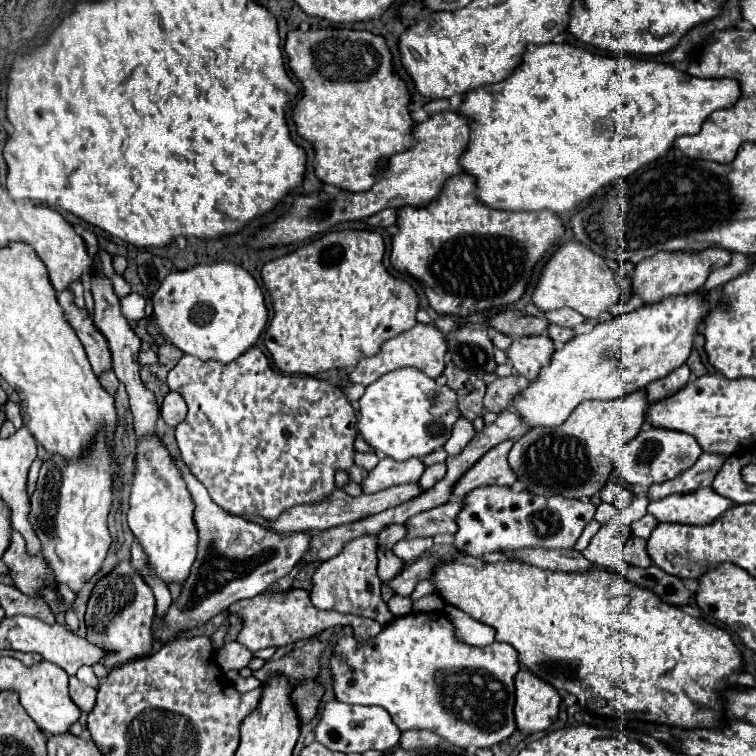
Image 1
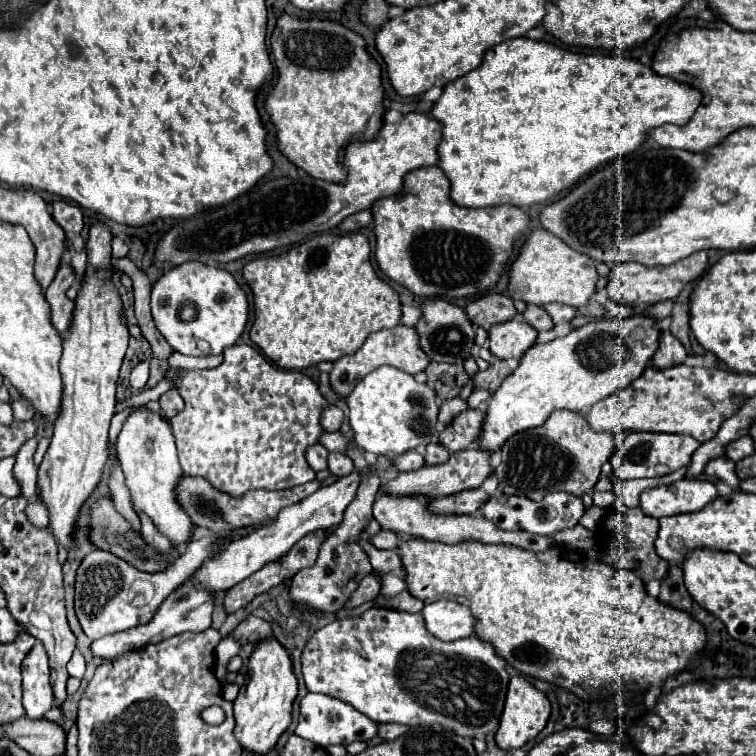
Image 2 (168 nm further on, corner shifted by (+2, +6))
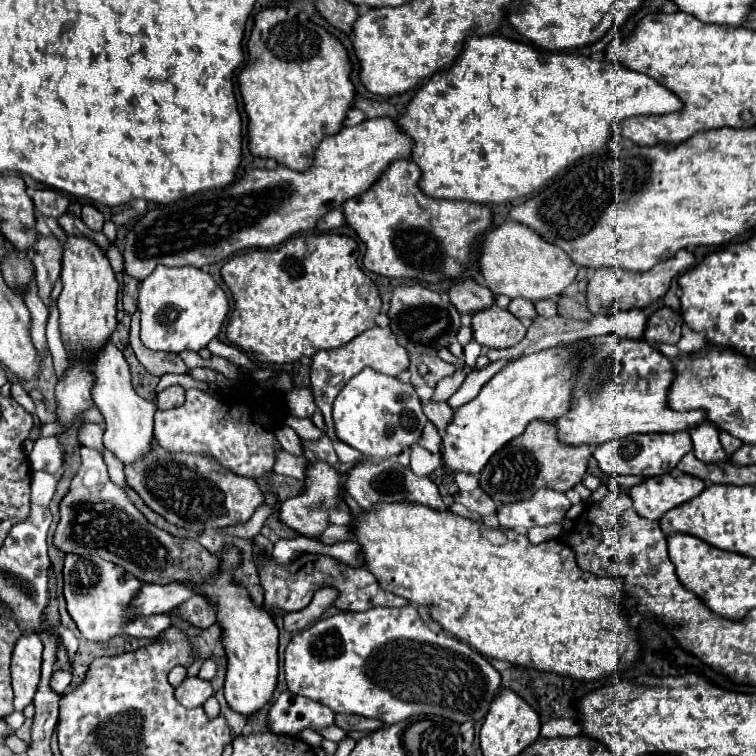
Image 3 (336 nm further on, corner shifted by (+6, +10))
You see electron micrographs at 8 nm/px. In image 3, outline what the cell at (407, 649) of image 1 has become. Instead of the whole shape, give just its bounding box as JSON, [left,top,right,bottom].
[284,604,500,724]

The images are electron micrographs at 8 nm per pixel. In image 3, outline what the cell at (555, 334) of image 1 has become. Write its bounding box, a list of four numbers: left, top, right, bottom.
[508,298,536,318]

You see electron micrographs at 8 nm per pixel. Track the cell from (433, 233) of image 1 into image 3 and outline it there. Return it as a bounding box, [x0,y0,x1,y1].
[342,160,492,282]

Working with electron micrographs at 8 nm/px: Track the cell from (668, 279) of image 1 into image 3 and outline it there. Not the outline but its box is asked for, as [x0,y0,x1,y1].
[586,250,694,314]

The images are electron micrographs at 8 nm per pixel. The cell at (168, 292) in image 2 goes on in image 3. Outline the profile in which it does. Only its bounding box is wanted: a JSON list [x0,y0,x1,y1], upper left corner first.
[136,266,228,354]

